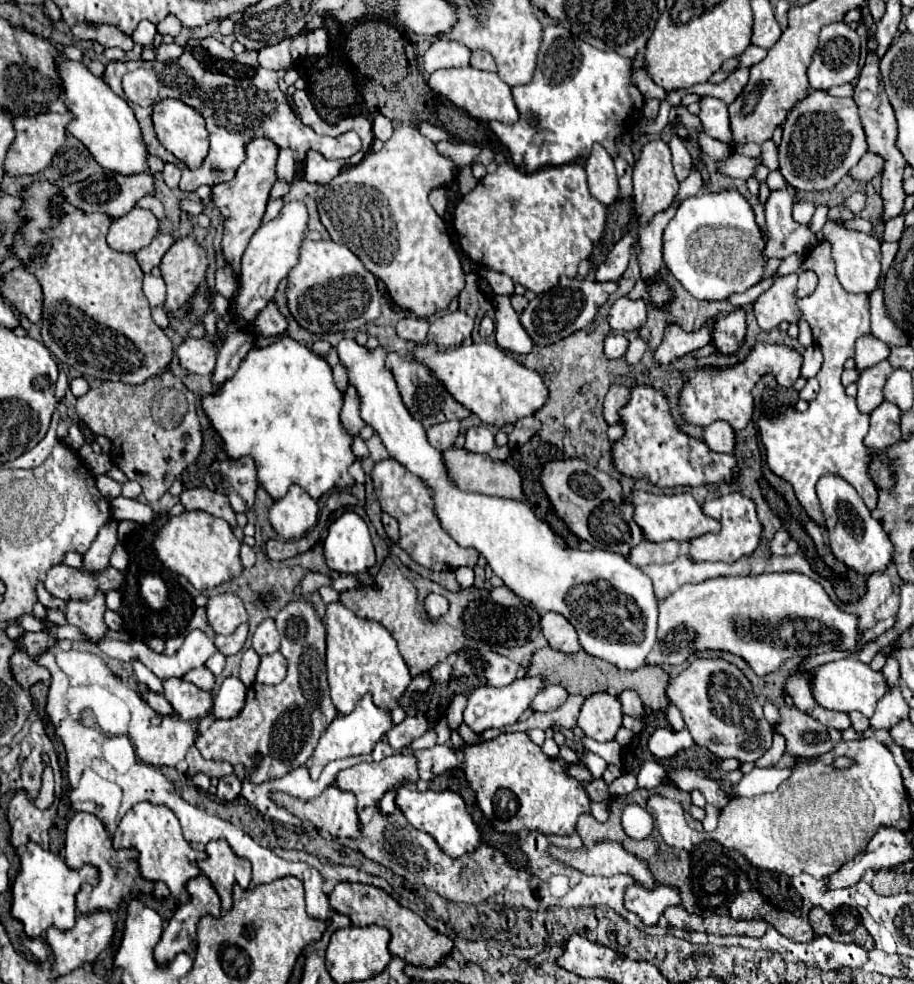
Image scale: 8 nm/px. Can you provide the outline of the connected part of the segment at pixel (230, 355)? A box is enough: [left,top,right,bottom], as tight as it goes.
[213,333,255,389]

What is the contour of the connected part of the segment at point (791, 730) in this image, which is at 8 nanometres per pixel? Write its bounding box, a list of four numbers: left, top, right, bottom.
[777,707,843,757]

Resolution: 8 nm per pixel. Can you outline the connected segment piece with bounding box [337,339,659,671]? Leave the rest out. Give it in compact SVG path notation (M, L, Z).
M341 339L337 343L337 353L339 361L347 367L349 371L349 383L359 391L361 397L361 417L365 423L369 423L377 435L381 437L385 449L389 455L401 463L409 473L417 475L433 493L433 513L441 521L441 527L445 533L461 547L473 547L479 555L487 559L487 565L493 569L493 575L497 575L515 595L523 597L535 609L545 615L549 611L561 613L575 629L581 641L581 647L603 661L609 661L617 665L619 669L637 669L645 665L645 657L649 655L653 643L655 643L655 633L657 633L657 597L653 593L651 579L635 565L631 565L625 557L603 551L603 549L593 549L593 551L581 551L581 549L571 549L567 543L553 533L553 529L541 521L533 509L525 501L513 501L513 499L501 499L501 497L491 497L491 495L481 495L481 493L471 493L459 489L453 479L447 473L443 453L437 451L435 447L429 445L425 427L409 415L407 407L401 401L401 395L397 391L393 375L385 369L385 357L387 353L377 347L375 351L367 351L363 345L357 345L353 339Z

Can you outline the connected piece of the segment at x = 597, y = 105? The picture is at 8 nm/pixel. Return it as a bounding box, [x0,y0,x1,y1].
[489,25,645,171]

